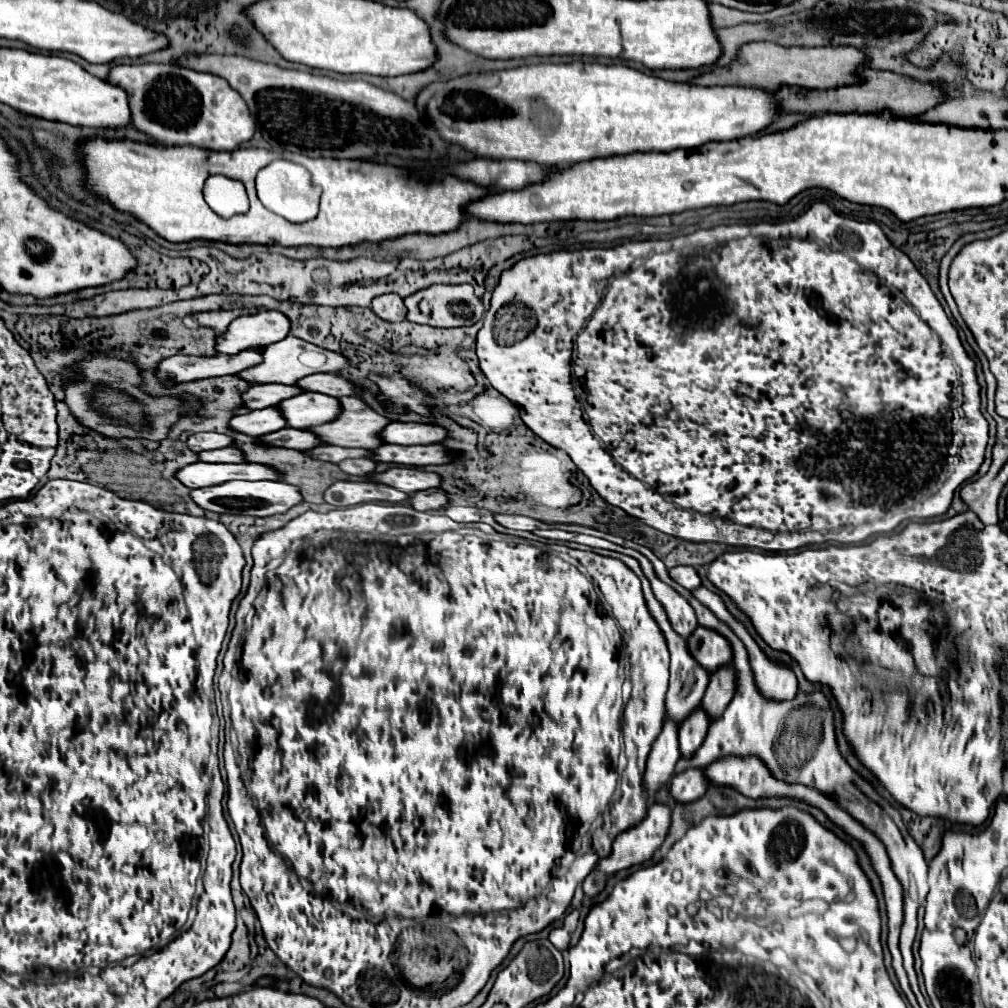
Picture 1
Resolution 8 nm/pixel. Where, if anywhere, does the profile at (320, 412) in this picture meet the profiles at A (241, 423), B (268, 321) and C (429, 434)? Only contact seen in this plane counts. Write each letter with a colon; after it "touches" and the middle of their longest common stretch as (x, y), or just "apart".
A: touches (282, 415)
B: apart
C: apart

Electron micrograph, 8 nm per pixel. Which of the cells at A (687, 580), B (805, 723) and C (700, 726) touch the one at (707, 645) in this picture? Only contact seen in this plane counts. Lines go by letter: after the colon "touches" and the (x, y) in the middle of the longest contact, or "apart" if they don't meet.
A: apart
B: touches (720, 635)
C: apart

